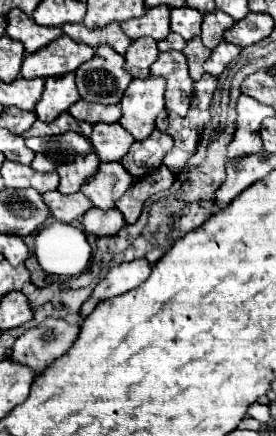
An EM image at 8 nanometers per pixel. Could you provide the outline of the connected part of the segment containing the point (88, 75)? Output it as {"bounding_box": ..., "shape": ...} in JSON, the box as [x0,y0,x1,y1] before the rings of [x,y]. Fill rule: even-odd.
{"bounding_box":[76,46,132,104],"shape":[[[110,46],[96,48],[92,60],[76,70],[80,98],[98,104],[118,104],[132,76],[124,70],[124,56]]]}

